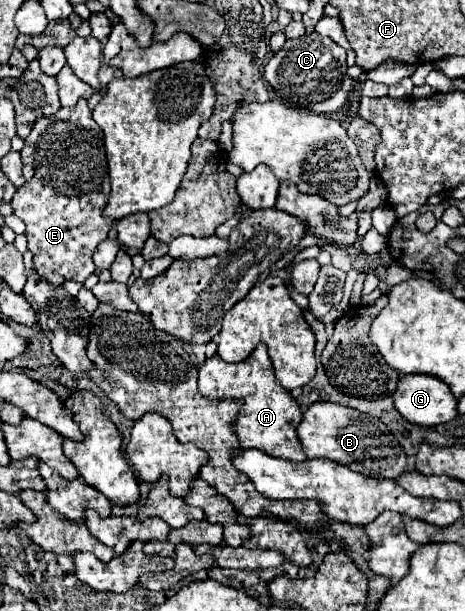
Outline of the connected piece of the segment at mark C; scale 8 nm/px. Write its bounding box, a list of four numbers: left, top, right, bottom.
[264,33,352,113]

